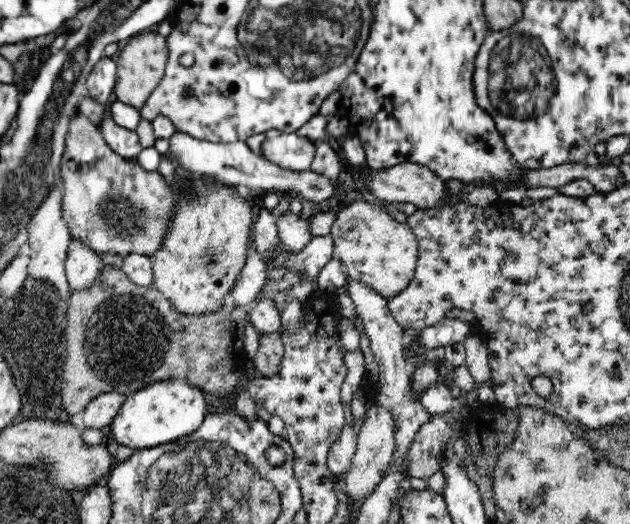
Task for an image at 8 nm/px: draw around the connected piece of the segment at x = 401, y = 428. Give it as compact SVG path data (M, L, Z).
M350 280L346 283L350 298L356 306L356 311L363 320L364 331L370 340L370 348L378 362L379 385L375 392L376 404L385 407L392 416L396 424L394 433L395 448L392 454L391 465L400 465L404 457L408 458L410 443L420 427L431 417L431 413L423 406L421 400L414 398L412 388L410 388L409 365L405 361L404 349L406 347L405 330L392 318L388 306L388 300L384 296L374 292L372 287L366 286L358 281Z

